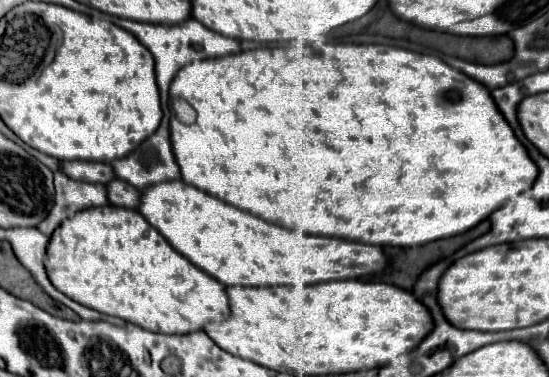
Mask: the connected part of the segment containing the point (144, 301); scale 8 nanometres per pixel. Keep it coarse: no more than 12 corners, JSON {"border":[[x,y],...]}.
{"border":[[136,210],[56,228],[50,282],[158,334],[202,332],[226,286]]}

